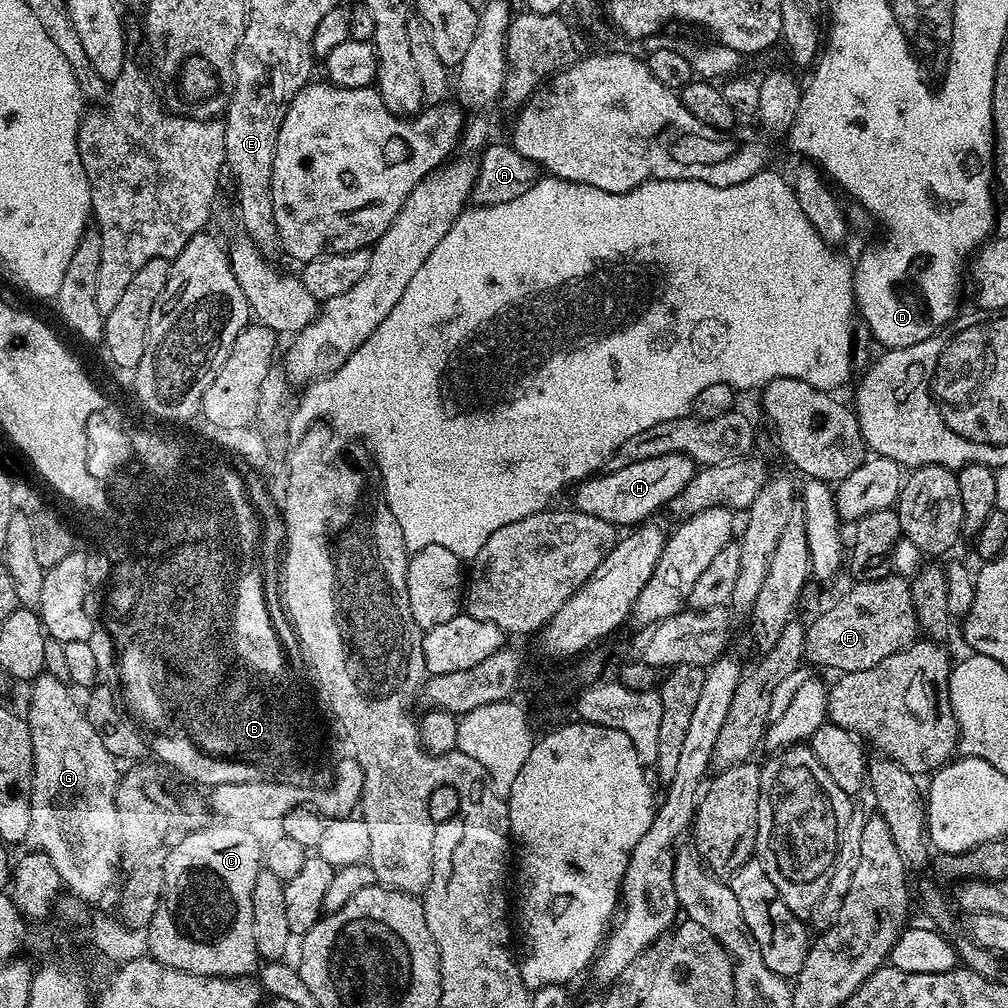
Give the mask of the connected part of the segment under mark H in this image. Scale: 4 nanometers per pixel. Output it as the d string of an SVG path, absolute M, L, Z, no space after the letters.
M664 454L662 458L650 458L646 462L634 462L634 466L622 466L622 470L613 472L605 471L595 478L579 481L575 485L576 504L575 511L585 512L591 516L596 516L599 520L605 520L617 526L639 526L652 516L660 507L671 505L672 499L683 490L690 482L690 478L698 471L698 465L682 454Z

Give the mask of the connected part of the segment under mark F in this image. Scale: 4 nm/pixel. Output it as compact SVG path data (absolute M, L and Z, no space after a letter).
M887 574L881 580L864 578L841 598L832 604L816 621L806 628L806 644L804 658L809 665L817 664L820 668L837 668L837 673L870 670L870 666L878 666L882 658L890 658L890 654L898 654L898 650L909 647L917 639L916 611L912 601L911 583L903 576Z

